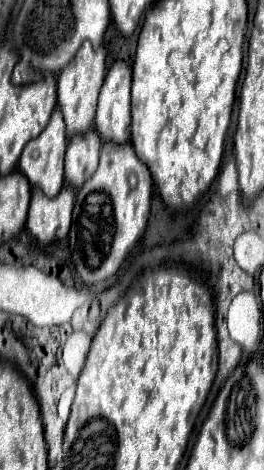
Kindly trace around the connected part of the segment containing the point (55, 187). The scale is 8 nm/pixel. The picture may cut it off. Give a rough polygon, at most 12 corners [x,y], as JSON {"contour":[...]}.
{"contour":[[57,106],[19,162],[31,186],[55,198],[67,136]]}

